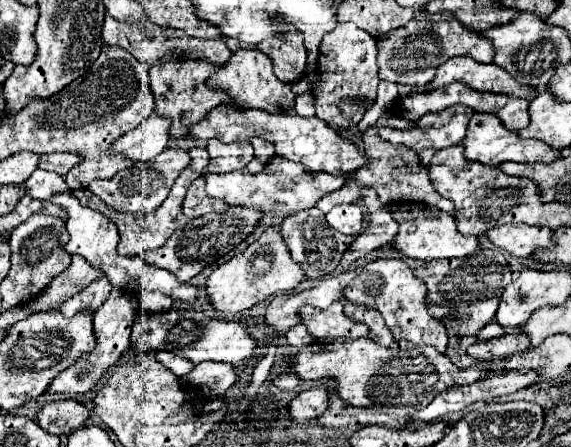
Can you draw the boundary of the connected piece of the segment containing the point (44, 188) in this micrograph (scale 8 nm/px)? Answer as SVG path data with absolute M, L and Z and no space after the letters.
M37 169L29 179L27 183L19 185L19 187L25 187L27 189L27 195L31 195L33 199L41 199L41 201L47 201L53 191L71 191L67 187L67 183L63 181L63 177L57 177L55 173L47 173L47 171L41 171Z

